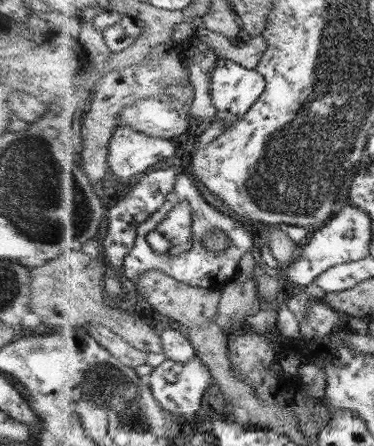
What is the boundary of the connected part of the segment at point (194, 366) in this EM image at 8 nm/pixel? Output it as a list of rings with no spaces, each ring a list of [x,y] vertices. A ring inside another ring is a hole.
[[[196,355],[190,362],[167,361],[162,366],[156,367],[149,377],[154,396],[158,402],[169,412],[174,412],[181,416],[182,419],[189,421],[190,424],[196,422],[198,412],[202,410],[204,396],[210,386],[214,386],[214,376],[210,368],[202,362],[202,358]]]

